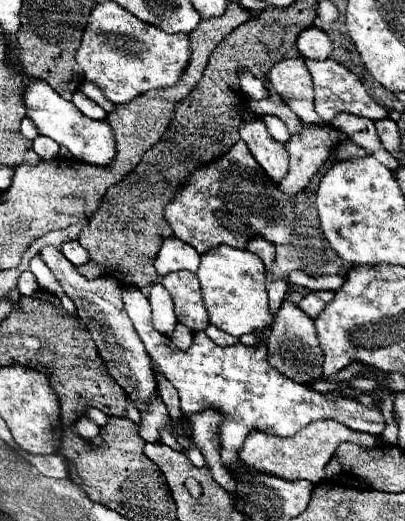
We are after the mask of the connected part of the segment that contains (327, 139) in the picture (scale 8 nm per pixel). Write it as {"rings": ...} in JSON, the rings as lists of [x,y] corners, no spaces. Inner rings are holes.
{"rings":[[[303,125],[301,133],[297,137],[291,137],[287,145],[289,173],[279,183],[279,189],[283,193],[289,193],[289,197],[295,197],[299,191],[307,189],[311,177],[325,165],[327,157],[331,155],[333,143],[339,143],[343,139],[347,137],[329,125]]]}

